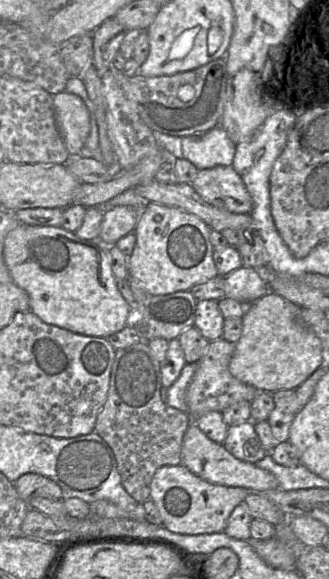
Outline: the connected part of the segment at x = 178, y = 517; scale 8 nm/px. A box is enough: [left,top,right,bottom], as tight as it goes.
[150,465,256,535]

